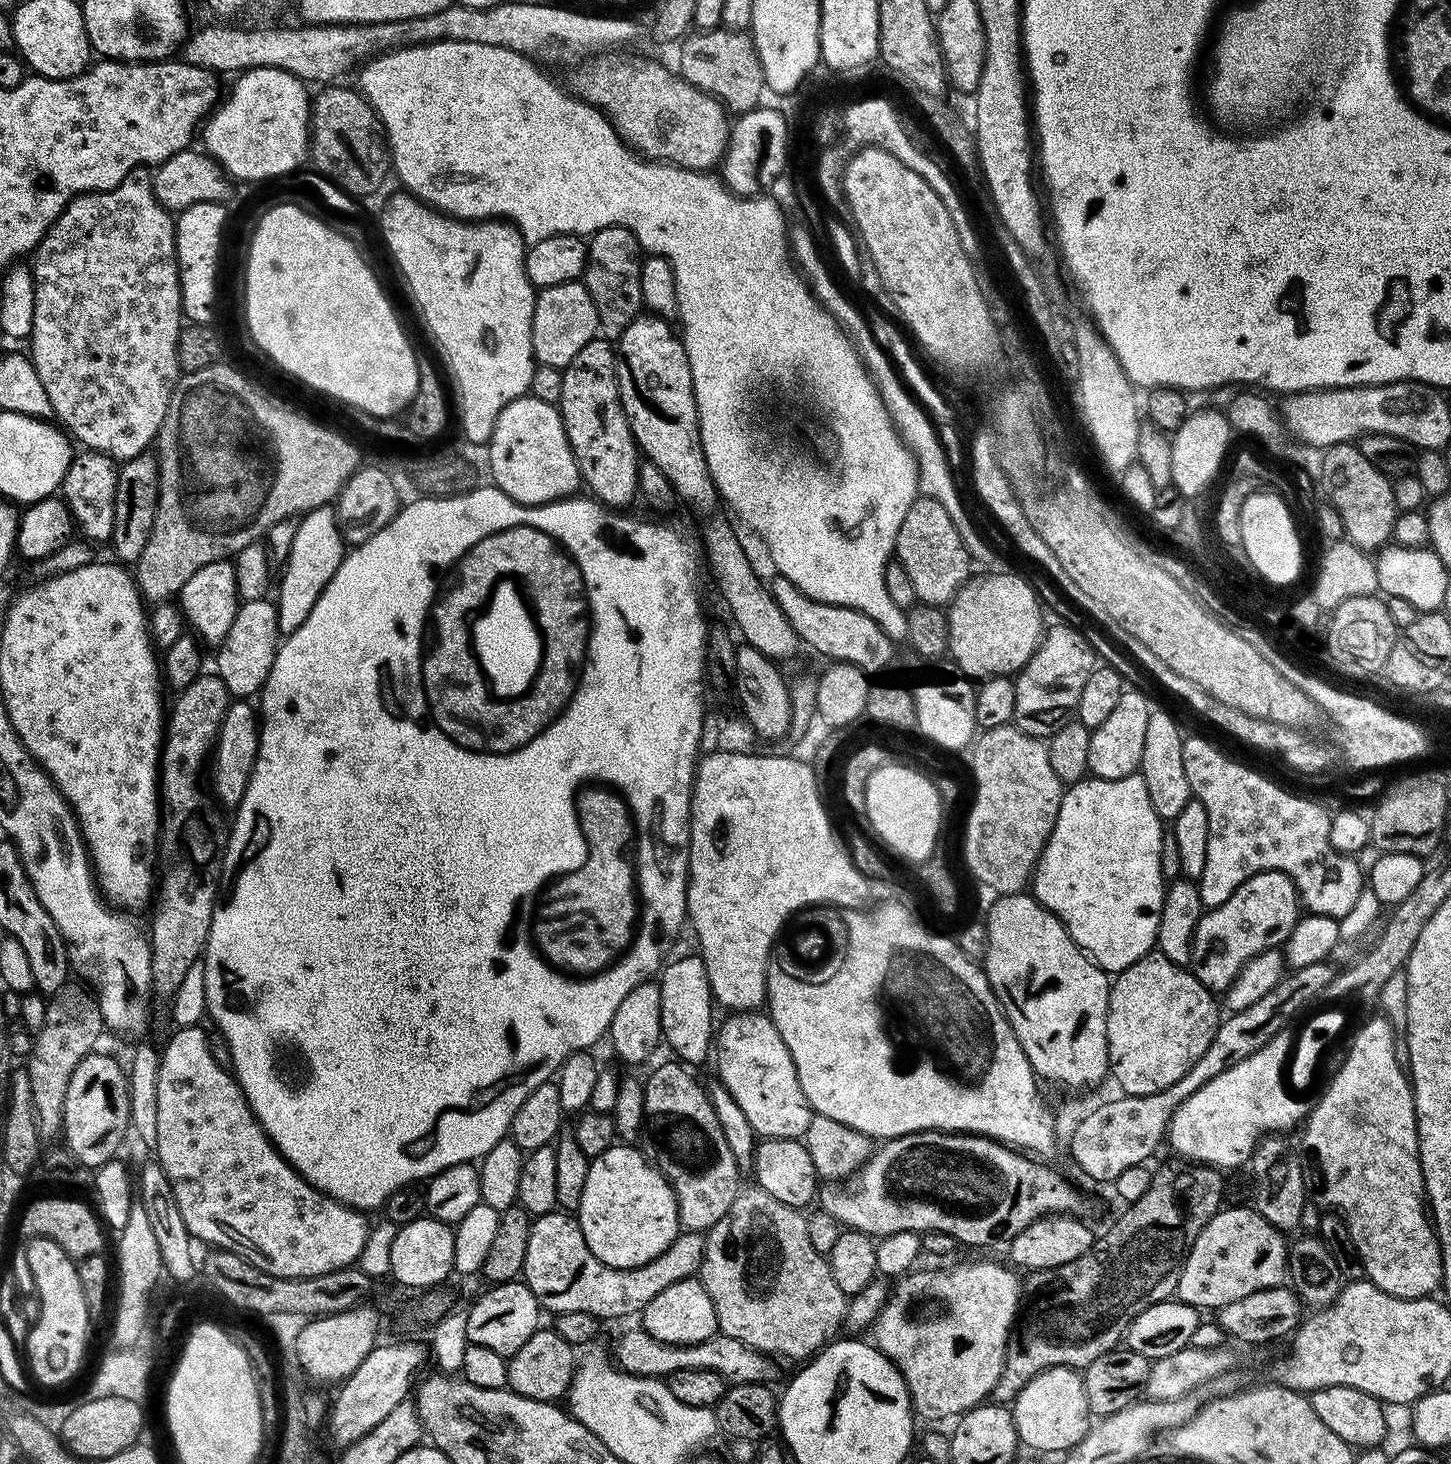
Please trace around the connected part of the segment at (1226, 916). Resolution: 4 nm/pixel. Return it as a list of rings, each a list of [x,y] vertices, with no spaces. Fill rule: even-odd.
[[[1266,870],[1254,874],[1226,902],[1207,909],[1198,922],[1192,943],[1191,972],[1214,994],[1223,994],[1234,978],[1262,950],[1280,948],[1288,943],[1302,915],[1302,901],[1296,884],[1284,872]]]

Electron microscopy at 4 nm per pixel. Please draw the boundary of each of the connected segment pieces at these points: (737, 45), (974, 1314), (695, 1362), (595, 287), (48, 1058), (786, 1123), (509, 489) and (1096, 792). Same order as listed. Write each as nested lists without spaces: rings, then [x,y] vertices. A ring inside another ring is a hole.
[[[723,26],[700,30],[689,35],[679,45],[679,75],[695,88],[715,96],[729,113],[749,112],[761,103],[760,95],[766,92],[764,71],[748,32],[734,32]]]
[[[976,1260],[973,1264],[956,1264],[953,1268],[932,1268],[929,1272],[913,1270],[895,1281],[896,1289],[893,1287],[889,1291],[888,1301],[884,1303],[882,1310],[876,1316],[876,1323],[870,1329],[870,1336],[873,1336],[871,1339],[880,1349],[880,1353],[902,1374],[908,1387],[908,1397],[912,1400],[912,1411],[917,1417],[925,1416],[928,1420],[944,1420],[947,1416],[956,1418],[969,1412],[977,1404],[985,1403],[992,1396],[992,1390],[1004,1369],[1004,1355],[1008,1349],[1008,1337],[1012,1334],[1018,1313],[1022,1308],[1020,1280],[1015,1276],[1017,1273],[1011,1267],[1008,1268],[1003,1268],[1002,1265],[995,1264],[992,1260]]]
[[[636,1326],[629,1332],[620,1336],[620,1345],[616,1352],[620,1355],[618,1364],[623,1371],[632,1376],[650,1376],[653,1378],[667,1378],[674,1374],[674,1370],[710,1370],[718,1374],[729,1385],[734,1384],[767,1384],[780,1376],[776,1368],[772,1368],[773,1359],[763,1356],[758,1350],[748,1348],[738,1338],[730,1338],[723,1334],[717,1334],[706,1338],[697,1344],[671,1344],[670,1342],[658,1342],[643,1327]]]
[[[617,224],[591,233],[587,245],[588,257],[582,283],[594,302],[599,339],[616,342],[622,330],[626,330],[626,326],[630,326],[630,322],[634,322],[644,308],[642,249],[634,233]]]
[[[83,983],[64,984],[47,997],[47,1002],[46,1022],[42,1030],[35,1033],[32,1053],[26,1058],[37,1130],[40,1140],[44,1142],[54,1139],[55,1136],[57,1139],[63,1133],[66,1089],[70,1087],[70,1078],[74,1075],[78,1062],[82,1062],[84,1056],[97,1051],[99,1044],[96,1043],[99,1042],[100,1035],[106,1032],[100,1001]]]
[[[760,1010],[732,1012],[729,1017],[721,1028],[719,1025],[718,1035],[714,1040],[714,1060],[716,1056],[716,1068],[720,1071],[719,1083],[730,1090],[734,1102],[738,1102],[738,1107],[746,1114],[757,1137],[769,1140],[794,1140],[803,1137],[814,1113],[806,1094],[802,1094],[802,1086],[794,1070],[794,1058],[790,1058],[790,1050],[786,1050],[786,1042],[782,1042],[778,1026],[774,1026],[771,1016]]]
[[[531,394],[519,396],[517,400],[510,402],[510,406],[506,406],[506,410],[502,410],[502,414],[498,414],[498,422],[494,422],[494,430],[488,439],[486,451],[492,476],[496,479],[493,480],[495,487],[519,504],[549,504],[555,500],[567,500],[579,489],[576,487],[581,487],[580,467],[566,438],[559,407],[542,402]]]
[[[1143,776],[1121,780],[1085,778],[1065,791],[1058,818],[1036,864],[1030,881],[1031,895],[1064,923],[1074,942],[1083,948],[1098,967],[1109,974],[1121,972],[1153,951],[1156,931],[1164,905],[1166,883],[1159,861],[1165,829],[1150,802]]]

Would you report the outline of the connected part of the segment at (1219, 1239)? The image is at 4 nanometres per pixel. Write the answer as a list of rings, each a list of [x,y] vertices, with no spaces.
[[[1221,1207],[1220,1211],[1206,1222],[1204,1229],[1194,1238],[1192,1248],[1188,1251],[1188,1257],[1180,1268],[1180,1277],[1174,1296],[1183,1302],[1201,1310],[1215,1310],[1238,1298],[1246,1298],[1246,1294],[1254,1294],[1254,1290],[1266,1290],[1267,1288],[1278,1288],[1285,1283],[1288,1270],[1288,1246],[1289,1241],[1285,1233],[1280,1232],[1262,1214],[1258,1214],[1255,1208]]]

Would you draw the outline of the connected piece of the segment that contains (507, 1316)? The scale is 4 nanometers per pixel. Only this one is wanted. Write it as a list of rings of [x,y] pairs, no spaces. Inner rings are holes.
[[[519,1279],[508,1284],[491,1285],[487,1290],[489,1292],[482,1293],[467,1309],[468,1343],[487,1346],[506,1358],[518,1354],[518,1350],[522,1350],[522,1346],[526,1346],[526,1342],[530,1342],[533,1334],[542,1327],[542,1309],[538,1298],[534,1298],[527,1284]]]

